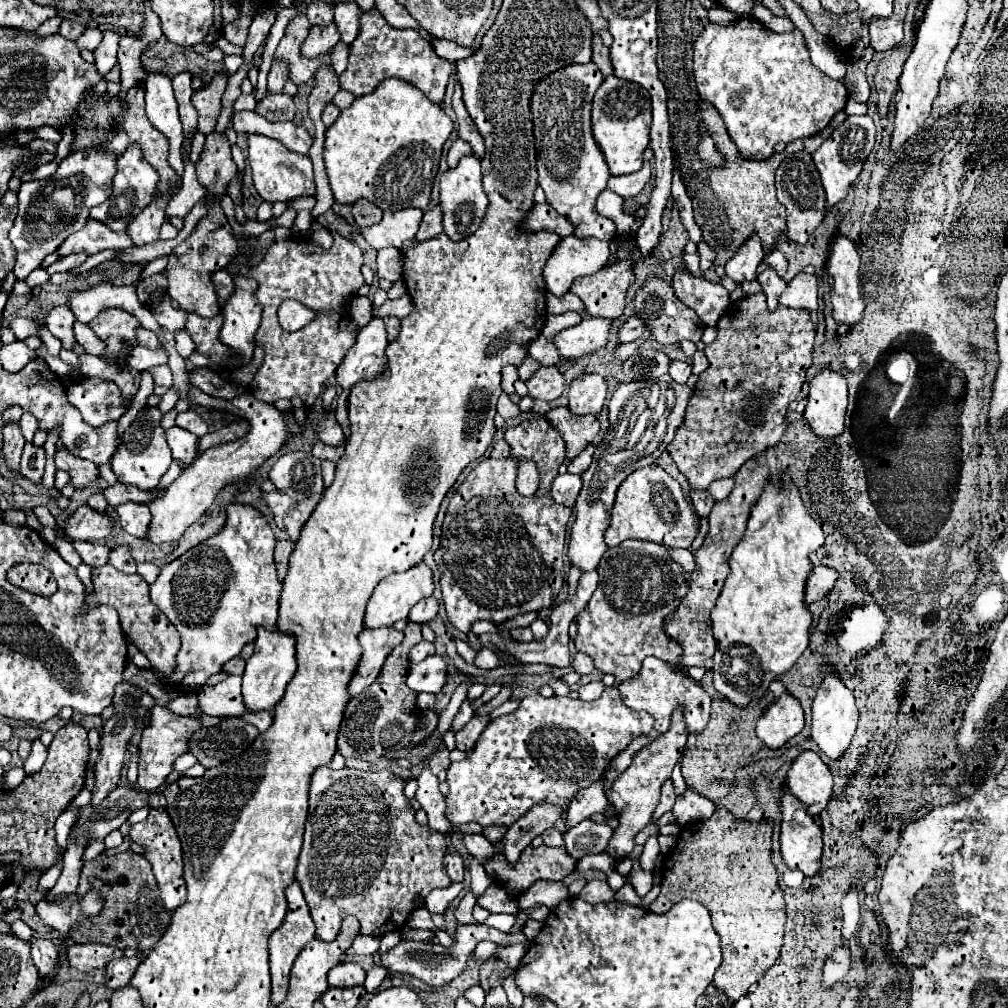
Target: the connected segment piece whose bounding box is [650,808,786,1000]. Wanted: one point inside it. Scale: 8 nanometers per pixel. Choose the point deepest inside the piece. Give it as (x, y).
(741, 892)

